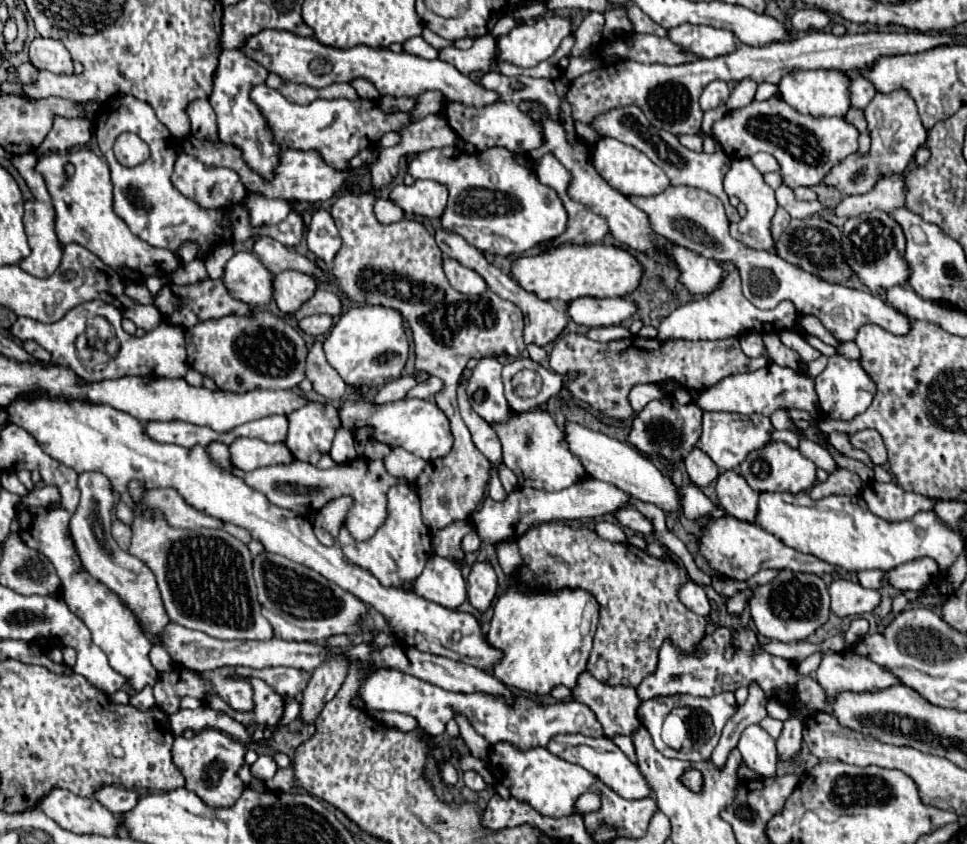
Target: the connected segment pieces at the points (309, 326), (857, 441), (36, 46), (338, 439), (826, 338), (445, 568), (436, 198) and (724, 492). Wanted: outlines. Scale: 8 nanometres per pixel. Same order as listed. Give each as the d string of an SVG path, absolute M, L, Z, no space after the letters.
M310 315L310 317L298 321L300 331L314 335L314 337L330 331L330 325L334 325L334 319L330 315Z
M874 429L858 431L858 433L854 433L854 435L850 437L850 441L852 441L852 445L854 445L856 449L866 451L876 465L884 465L884 463L886 463L886 447L884 447L882 437L880 437L878 431L874 431Z
M34 37L28 45L28 55L30 55L30 63L36 69L48 69L50 73L56 73L56 75L74 73L70 53L58 39Z
M338 427L334 441L332 441L332 449L330 455L336 463L346 463L350 459L354 459L354 439L352 439L352 431L346 427Z
M800 315L800 325L802 325L802 329L806 331L806 333L812 333L812 335L816 335L818 339L822 339L826 345L832 345L832 347L836 347L838 345L838 341L834 339L834 335L814 317L814 315Z
M430 555L424 571L414 581L414 593L448 609L458 609L466 601L466 581L460 567L440 555Z
M414 181L412 185L396 185L388 195L404 213L438 219L446 209L448 191L434 181Z
M724 471L716 481L718 503L740 521L754 521L758 511L758 493L736 471Z

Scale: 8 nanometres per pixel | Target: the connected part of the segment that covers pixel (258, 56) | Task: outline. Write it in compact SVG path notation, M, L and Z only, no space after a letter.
M262 29L260 33L248 37L248 41L240 47L240 51L264 65L270 73L280 75L286 81L304 83L314 89L328 87L332 83L350 83L352 79L368 79L380 95L394 97L418 97L424 91L440 91L448 103L464 103L468 107L484 107L498 101L498 93L484 89L474 83L470 77L460 73L454 65L434 59L422 59L408 53L392 53L388 49L374 49L368 45L356 45L350 49L336 49L322 45L312 37L300 37L290 31L280 29Z

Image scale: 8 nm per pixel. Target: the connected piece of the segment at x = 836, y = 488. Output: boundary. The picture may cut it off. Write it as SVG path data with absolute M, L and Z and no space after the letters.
M838 469L838 473L830 475L824 483L816 483L810 491L812 499L822 499L826 495L832 493L842 493L842 495L856 495L858 491L862 491L864 483L860 481L860 477L852 471L846 469Z

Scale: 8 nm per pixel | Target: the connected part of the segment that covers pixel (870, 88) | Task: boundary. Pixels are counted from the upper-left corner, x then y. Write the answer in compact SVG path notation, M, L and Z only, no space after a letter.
M860 73L850 75L850 101L852 101L852 107L866 109L866 105L870 103L870 99L874 95L876 95L876 89L874 89L874 85L870 85L870 81L866 81Z

